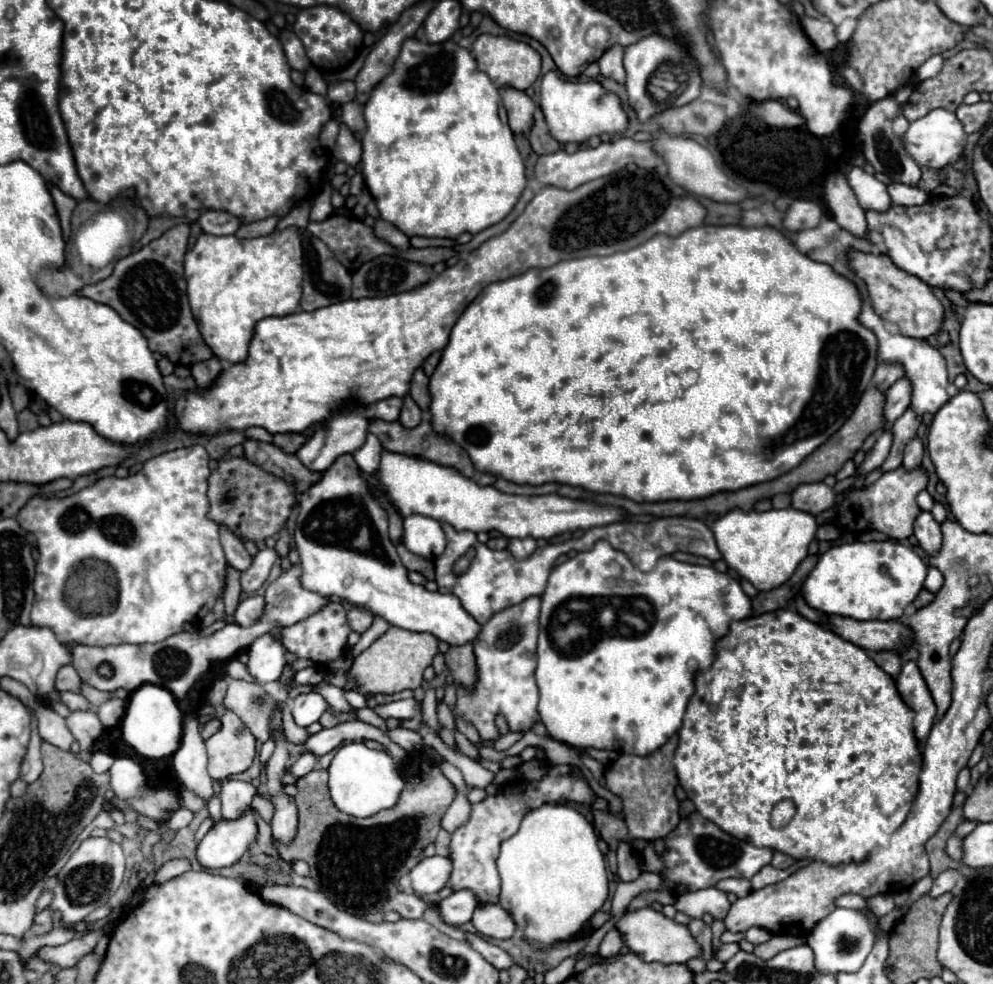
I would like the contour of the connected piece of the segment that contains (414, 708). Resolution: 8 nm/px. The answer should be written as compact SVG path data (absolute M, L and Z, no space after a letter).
M414 698L401 699L385 705L378 705L374 711L383 719L410 719L421 714L421 704Z

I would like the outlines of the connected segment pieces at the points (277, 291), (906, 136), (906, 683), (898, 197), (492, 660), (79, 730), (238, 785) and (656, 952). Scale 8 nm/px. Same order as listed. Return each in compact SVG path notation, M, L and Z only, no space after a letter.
M287 227L283 231L273 231L263 237L239 239L237 235L207 235L201 233L193 249L185 253L185 279L187 297L193 317L199 325L203 341L211 347L213 355L221 361L241 363L247 357L249 341L253 337L253 327L259 319L267 315L289 315L295 313L301 299L301 277L303 277L303 251L297 227Z
M935 109L935 111L929 111L925 117L911 121L907 131L899 137L899 141L903 143L903 149L907 151L907 155L911 155L911 159L917 165L941 169L961 157L965 137L967 137L967 133L963 131L963 125L955 117L955 113L949 113L945 109Z
M915 661L903 663L899 679L895 679L895 683L897 683L897 689L903 697L903 701L915 711L915 721L913 721L915 735L923 743L933 727L935 703L933 703L933 697L925 685Z
M891 183L887 185L887 191L891 195L891 203L895 205L923 205L929 195L925 191L921 191L919 187L913 187L913 185L903 185L903 183Z
M529 597L517 605L511 605L495 613L485 625L481 625L481 631L473 641L475 663L479 667L479 679L475 681L475 687L471 687L471 691L463 691L463 687L457 687L457 701L453 707L453 715L463 721L469 721L479 731L481 739L489 741L489 739L499 737L499 729L495 725L497 715L503 715L507 719L511 731L521 731L521 733L531 731L531 727L539 721L539 713L537 713L539 693L535 685L537 635L539 635L539 597Z
M95 713L69 715L69 717L65 717L65 723L67 723L67 729L73 733L73 737L79 741L81 751L89 751L93 741L103 731L103 725Z
M227 779L221 781L221 813L223 819L237 819L245 809L251 807L251 799L255 797L257 787L253 783L237 781L237 779Z
M643 907L635 911L625 911L621 919L615 923L617 931L623 935L623 943L637 953L643 961L659 961L659 963L685 963L693 957L701 955L701 947L689 933L687 925L679 925L673 919L665 917L663 913Z

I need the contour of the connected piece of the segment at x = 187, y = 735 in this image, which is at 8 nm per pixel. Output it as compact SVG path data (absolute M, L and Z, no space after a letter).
M186 716L183 720L183 735L179 749L173 753L173 767L179 781L203 801L213 799L211 777L207 773L207 753L205 741L199 733L197 716Z

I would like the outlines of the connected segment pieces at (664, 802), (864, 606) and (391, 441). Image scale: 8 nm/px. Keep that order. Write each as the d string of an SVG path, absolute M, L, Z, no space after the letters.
M671 737L663 747L653 751L647 757L621 753L605 771L605 787L621 797L623 801L623 819L629 831L629 839L655 841L663 839L679 823L679 801L675 797L675 765L673 755L677 747L677 737Z
M893 541L845 543L831 547L815 565L801 587L805 601L829 615L865 619L899 619L905 607L919 595L927 565L909 547Z
M373 419L371 425L369 425L369 431L379 437L381 445L383 445L387 451L405 453L405 455L415 455L415 457L421 457L421 459L439 463L439 465L443 465L443 467L451 467L451 469L459 471L463 477L467 477L467 479L471 479L471 481L475 481L475 483L479 483L479 485L493 485L493 481L495 481L493 475L477 471L477 469L473 467L469 455L467 455L459 445L451 443L451 441L445 439L445 437L439 437L439 435L431 429L429 419L423 419L423 421L421 421L417 427L413 427L413 429L403 427L399 421L391 421L391 423L389 423L389 421L381 421L381 419Z

